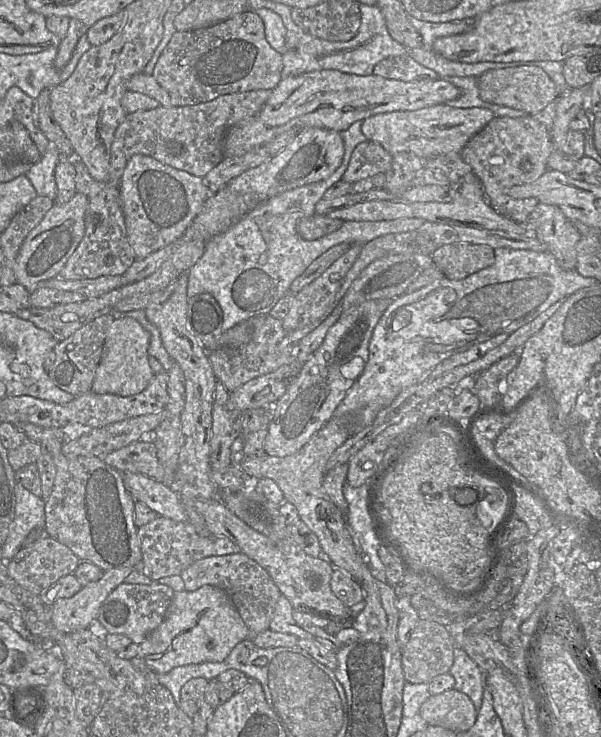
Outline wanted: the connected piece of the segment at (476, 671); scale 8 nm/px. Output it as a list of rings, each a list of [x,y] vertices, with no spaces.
[[[456,646],[453,653],[454,663],[449,674],[455,679],[454,688],[472,700],[478,713],[482,705],[486,674],[461,647]]]

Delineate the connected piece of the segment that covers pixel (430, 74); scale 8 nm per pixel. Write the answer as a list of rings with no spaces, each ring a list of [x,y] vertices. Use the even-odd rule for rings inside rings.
[[[408,54],[383,59],[373,68],[373,75],[404,82],[435,80],[438,74],[415,61]]]

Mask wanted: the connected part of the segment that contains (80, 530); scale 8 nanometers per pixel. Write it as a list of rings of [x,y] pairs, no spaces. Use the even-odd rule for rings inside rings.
[[[30,422],[14,423],[14,425],[26,434],[28,440],[40,444],[43,451],[52,456],[56,467],[53,490],[45,504],[46,535],[66,545],[81,561],[93,563],[103,571],[121,567],[141,569],[142,552],[139,546],[138,528],[134,524],[135,501],[124,486],[122,473],[109,466],[102,457],[66,457],[62,453],[62,446],[67,440],[73,440],[82,434],[77,433],[73,426],[41,427]]]

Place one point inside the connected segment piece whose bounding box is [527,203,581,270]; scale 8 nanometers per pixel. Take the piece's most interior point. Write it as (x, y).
(548, 223)

